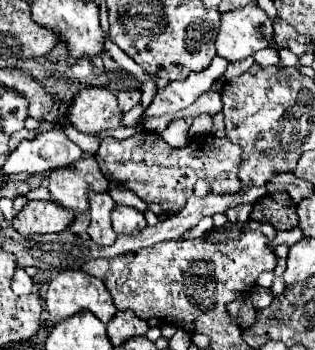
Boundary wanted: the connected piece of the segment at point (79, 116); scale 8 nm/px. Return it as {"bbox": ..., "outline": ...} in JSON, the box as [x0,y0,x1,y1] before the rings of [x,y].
{"bbox":[69,88,123,132],"outline":[[[107,88],[81,90],[73,100],[69,122],[81,132],[99,132],[119,128],[123,110],[117,104],[117,96]]]}

